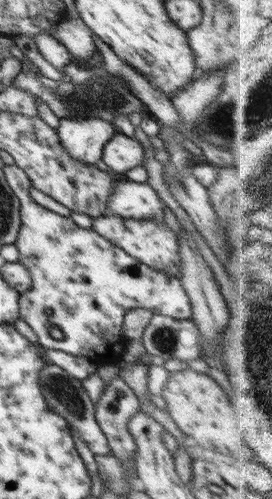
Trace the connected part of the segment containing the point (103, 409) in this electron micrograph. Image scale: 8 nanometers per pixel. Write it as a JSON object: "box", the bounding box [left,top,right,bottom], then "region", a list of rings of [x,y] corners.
{"box":[95,375,141,463],"region":[[[119,375],[111,380],[111,385],[104,388],[101,399],[95,403],[95,417],[98,425],[106,435],[108,446],[111,453],[115,454],[122,463],[128,459],[134,459],[136,456],[135,438],[128,432],[128,423],[132,417],[138,417],[141,414],[139,400],[133,390],[127,386],[127,383]]]}

